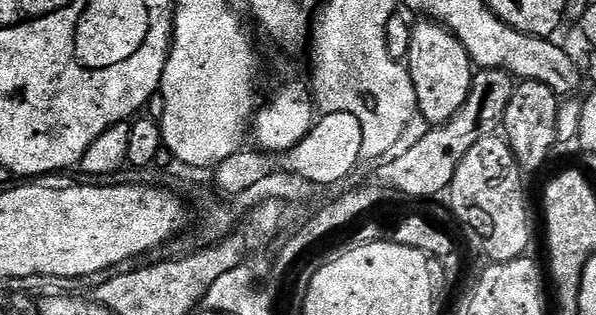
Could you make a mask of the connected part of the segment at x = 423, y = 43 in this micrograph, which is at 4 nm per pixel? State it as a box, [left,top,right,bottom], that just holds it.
[405,18,473,125]

